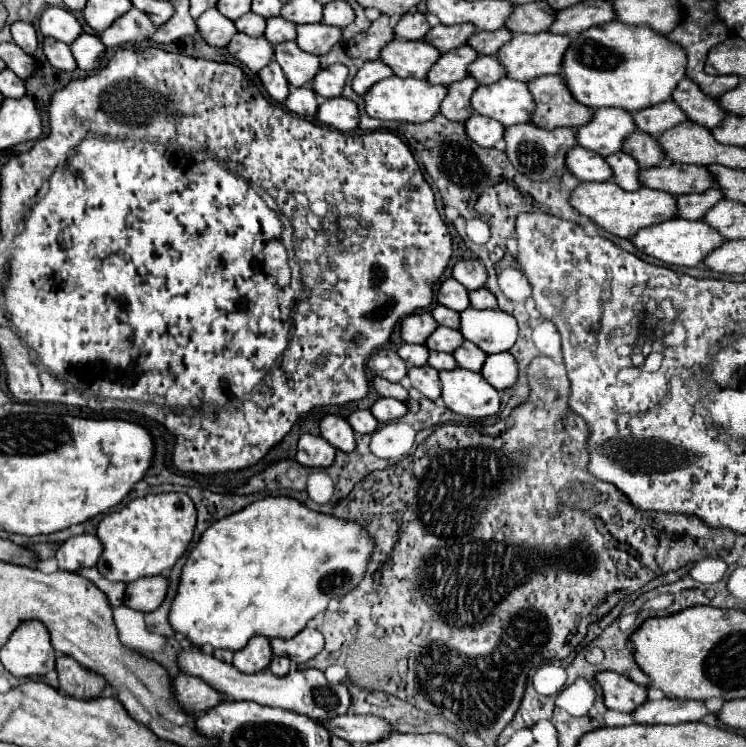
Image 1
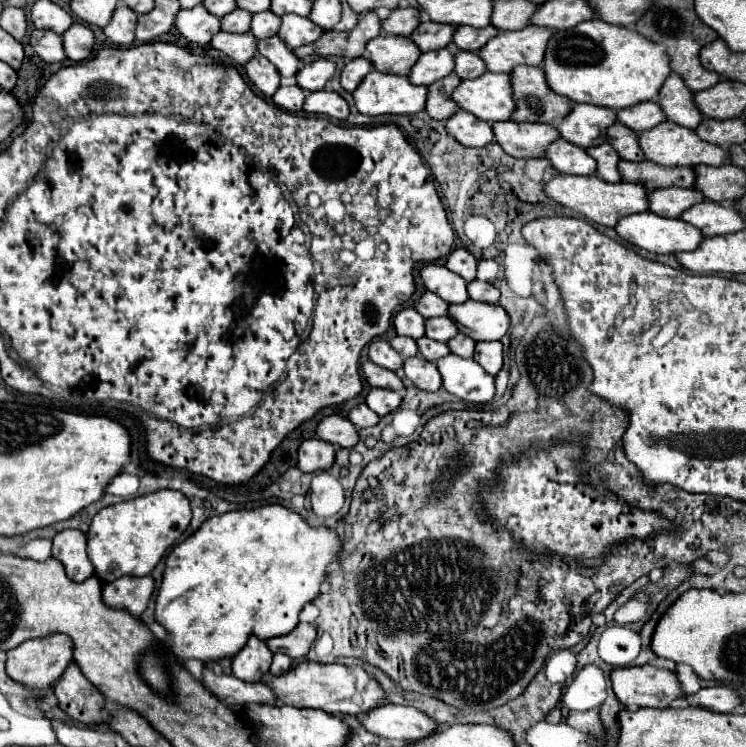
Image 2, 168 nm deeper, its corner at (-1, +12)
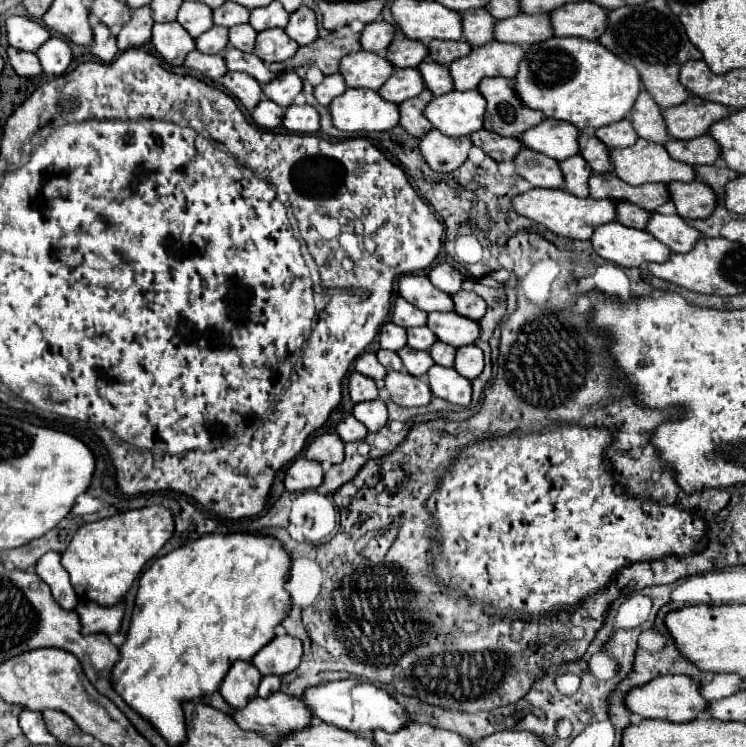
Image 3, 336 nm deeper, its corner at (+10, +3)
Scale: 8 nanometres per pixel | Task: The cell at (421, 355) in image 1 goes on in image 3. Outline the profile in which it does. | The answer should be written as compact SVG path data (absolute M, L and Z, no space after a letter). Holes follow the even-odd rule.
M379 349L379 351L377 351L377 359L379 359L379 363L381 363L387 371L401 371L401 369L403 369L403 363L401 363L399 355L393 353L393 351Z

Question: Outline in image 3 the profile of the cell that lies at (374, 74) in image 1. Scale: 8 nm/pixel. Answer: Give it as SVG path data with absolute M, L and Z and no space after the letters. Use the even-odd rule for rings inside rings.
M335 73L335 75L327 75L315 89L313 89L313 95L315 95L315 99L321 103L321 105L329 105L335 97L339 97L343 91L345 91L347 87L345 87L345 81L343 81L343 77L339 75L339 73Z

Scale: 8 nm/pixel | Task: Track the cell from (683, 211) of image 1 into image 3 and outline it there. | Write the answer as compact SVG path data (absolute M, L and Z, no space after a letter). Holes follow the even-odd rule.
M619 201L615 205L615 211L617 211L617 219L621 225L625 227L633 227L633 229L643 229L647 225L647 213L637 207L637 205L629 205L629 201Z

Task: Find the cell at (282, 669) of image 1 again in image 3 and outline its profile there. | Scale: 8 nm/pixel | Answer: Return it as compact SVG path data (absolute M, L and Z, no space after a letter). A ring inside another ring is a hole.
M267 675L261 679L261 685L259 685L259 697L269 697L273 693L279 691L279 685L281 685L281 679L275 677L275 675Z

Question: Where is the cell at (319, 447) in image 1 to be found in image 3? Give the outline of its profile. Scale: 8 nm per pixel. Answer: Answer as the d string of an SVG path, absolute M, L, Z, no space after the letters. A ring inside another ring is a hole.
M305 457L295 459L287 471L285 487L291 493L301 493L309 489L317 489L323 483L323 469L321 463L309 461Z

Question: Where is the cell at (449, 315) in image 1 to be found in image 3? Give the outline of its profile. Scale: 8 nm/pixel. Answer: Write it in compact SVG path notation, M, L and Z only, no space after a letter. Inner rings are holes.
M397 297L395 305L393 305L393 313L391 313L391 321L409 329L409 327L421 327L427 323L427 313L423 313L421 309L413 307L411 303L407 303L403 297Z

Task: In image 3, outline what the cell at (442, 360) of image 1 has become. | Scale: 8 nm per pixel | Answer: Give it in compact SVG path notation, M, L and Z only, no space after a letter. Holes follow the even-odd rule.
M403 347L403 349L397 351L397 355L401 357L403 367L415 377L425 375L429 371L429 367L433 365L433 359L431 359L431 355L427 351L413 351L409 347Z

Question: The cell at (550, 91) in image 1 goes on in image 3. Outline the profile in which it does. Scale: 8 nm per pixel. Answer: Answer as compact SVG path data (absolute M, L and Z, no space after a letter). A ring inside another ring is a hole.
M505 77L481 79L477 91L485 97L485 123L483 129L505 137L519 137L527 129L543 121L541 111L533 111L521 103L513 91L513 81Z

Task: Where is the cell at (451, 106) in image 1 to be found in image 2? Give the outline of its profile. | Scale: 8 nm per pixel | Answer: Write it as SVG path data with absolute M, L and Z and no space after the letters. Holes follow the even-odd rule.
M452 72L450 76L436 80L434 84L428 86L428 102L426 102L426 112L436 118L436 120L448 120L458 108L452 104L452 92L460 84L460 78Z

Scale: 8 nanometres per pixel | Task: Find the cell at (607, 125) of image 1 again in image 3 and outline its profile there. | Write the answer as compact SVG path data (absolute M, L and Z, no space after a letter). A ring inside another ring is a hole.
M543 119L537 127L525 131L519 137L519 141L523 141L523 145L531 151L543 153L557 161L563 161L577 153L577 149L579 149L577 135L579 135L577 127L573 127L565 121Z

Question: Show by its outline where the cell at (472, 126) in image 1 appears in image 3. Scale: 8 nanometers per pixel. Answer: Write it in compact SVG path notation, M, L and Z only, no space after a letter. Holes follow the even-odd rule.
M431 129L419 141L421 157L437 173L451 173L461 167L471 149L469 137L445 137L437 129Z

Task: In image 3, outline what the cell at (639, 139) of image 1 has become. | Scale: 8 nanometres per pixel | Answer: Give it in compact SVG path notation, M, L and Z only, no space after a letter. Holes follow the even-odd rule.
M579 133L577 141L579 141L579 155L589 163L589 167L595 173L609 173L613 169L609 161L609 149L601 141L597 141L597 137ZM599 169L607 169L607 171L599 171Z

